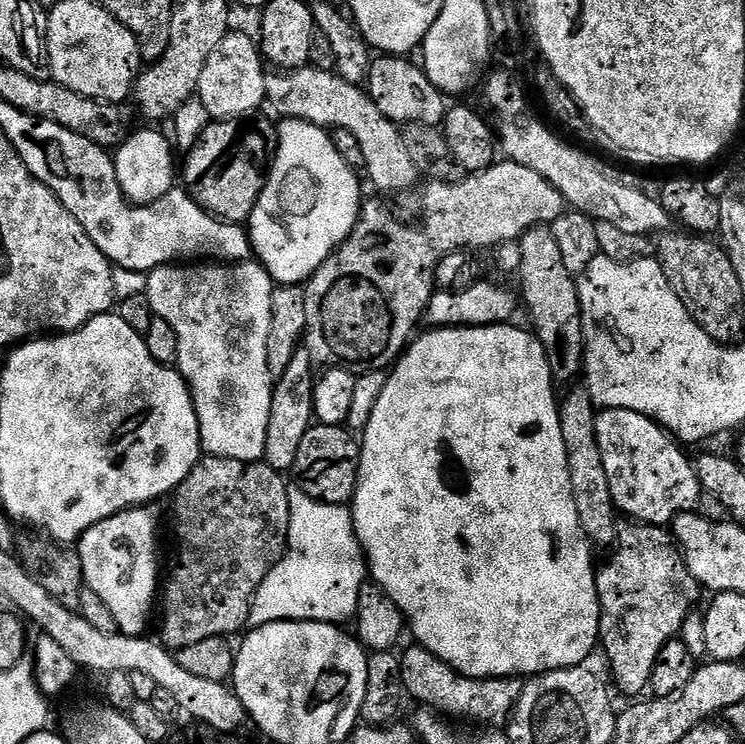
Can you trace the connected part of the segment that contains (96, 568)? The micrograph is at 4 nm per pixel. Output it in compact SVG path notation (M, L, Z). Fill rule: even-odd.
M152 506L128 508L90 526L78 541L85 585L106 602L117 629L127 636L142 636L149 631L152 607L158 604L158 589L162 584L160 520L154 509Z

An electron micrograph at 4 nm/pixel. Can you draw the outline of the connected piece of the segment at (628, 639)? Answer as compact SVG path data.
M624 522L619 525L614 545L616 553L609 564L599 565L596 574L596 589L600 603L600 639L602 652L608 655L612 676L628 698L640 698L649 691L654 662L666 642L679 637L686 618L697 607L696 599L702 593L701 585L690 574L684 555L669 529L654 524Z

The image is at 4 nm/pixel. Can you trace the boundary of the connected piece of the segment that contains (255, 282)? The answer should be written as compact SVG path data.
M173 262L148 273L150 306L154 306L154 314L170 322L174 334L178 334L175 367L192 389L200 426L200 446L207 455L251 464L264 459L274 387L266 354L273 287L271 274L258 262L188 262L183 266Z

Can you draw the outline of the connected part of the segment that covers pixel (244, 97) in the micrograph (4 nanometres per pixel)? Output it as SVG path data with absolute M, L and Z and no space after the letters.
M229 31L228 35L218 42L214 54L206 61L202 78L198 78L196 96L200 98L213 121L239 121L240 116L248 116L260 107L265 107L266 97L266 61L261 53L259 43L244 32Z

